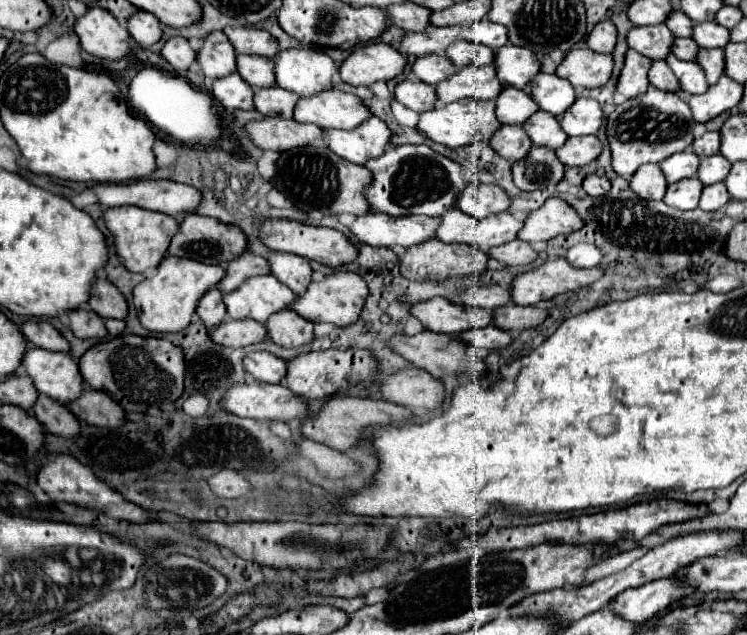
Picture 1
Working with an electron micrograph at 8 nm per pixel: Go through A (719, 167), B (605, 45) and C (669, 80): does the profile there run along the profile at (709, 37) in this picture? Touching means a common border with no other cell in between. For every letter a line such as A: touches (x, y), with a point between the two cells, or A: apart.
A: apart
B: apart
C: apart

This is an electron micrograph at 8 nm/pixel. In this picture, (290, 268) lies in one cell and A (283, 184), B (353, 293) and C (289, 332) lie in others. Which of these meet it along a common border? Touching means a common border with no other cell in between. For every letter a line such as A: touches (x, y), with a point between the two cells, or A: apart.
A: apart
B: touches (306, 288)
C: apart

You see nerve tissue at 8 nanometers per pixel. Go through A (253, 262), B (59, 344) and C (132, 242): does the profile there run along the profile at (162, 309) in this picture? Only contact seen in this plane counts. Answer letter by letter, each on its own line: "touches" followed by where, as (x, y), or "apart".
A: touches (221, 276)
B: apart
C: touches (155, 267)

